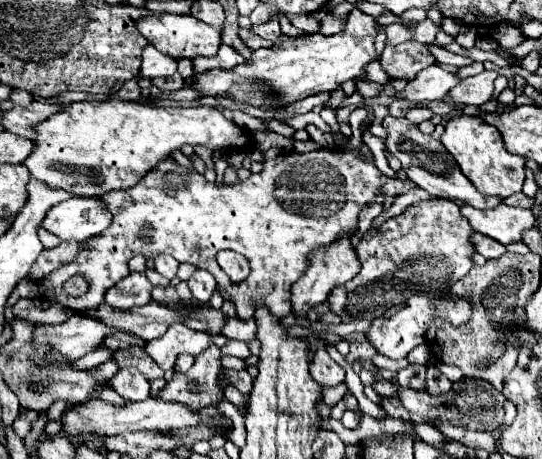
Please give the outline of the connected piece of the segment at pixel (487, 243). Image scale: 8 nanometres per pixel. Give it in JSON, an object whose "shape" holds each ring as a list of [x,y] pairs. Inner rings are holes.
{"shape":[[[481,233],[471,235],[471,241],[473,241],[477,253],[481,253],[485,259],[497,259],[497,257],[501,257],[501,255],[507,251],[507,249],[505,249],[503,245],[499,245],[495,239],[491,239],[491,237],[487,237],[487,235],[481,235]]]}

